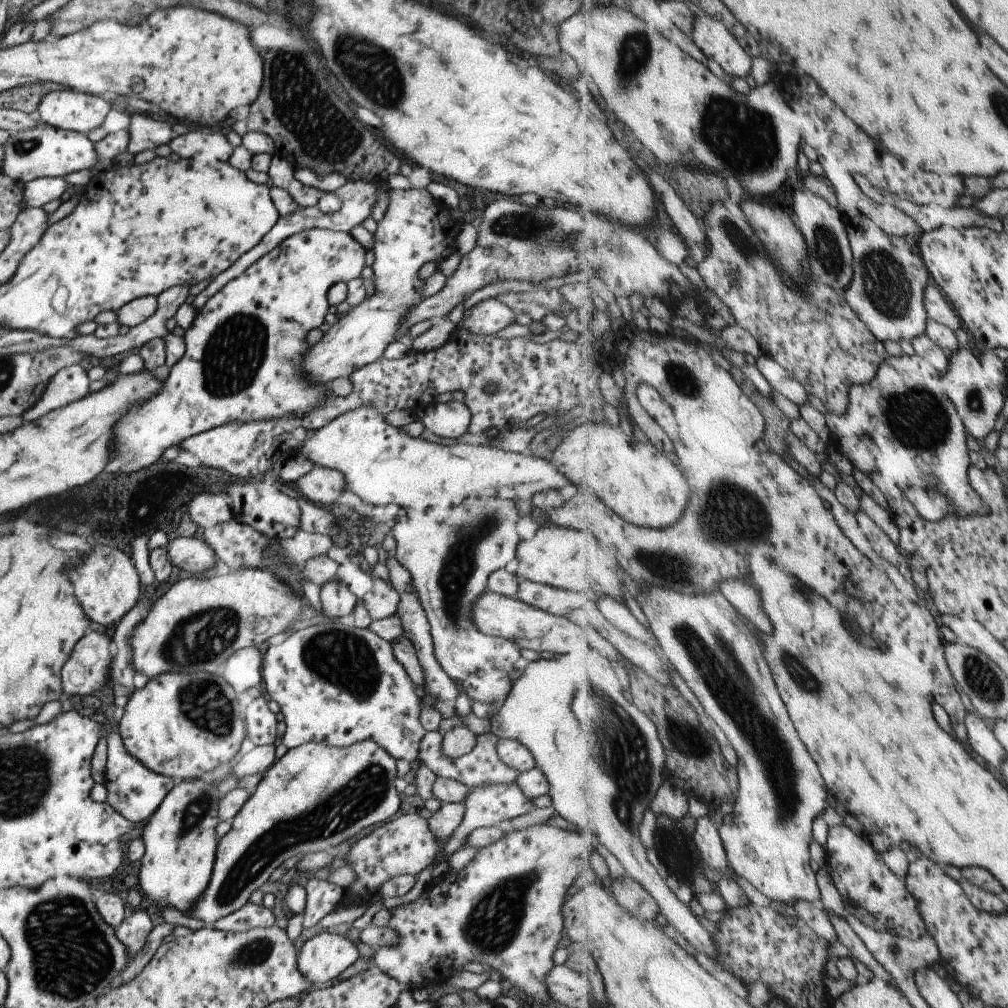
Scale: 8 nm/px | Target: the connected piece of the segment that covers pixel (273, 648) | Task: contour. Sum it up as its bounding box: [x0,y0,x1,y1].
[260,614,427,766]

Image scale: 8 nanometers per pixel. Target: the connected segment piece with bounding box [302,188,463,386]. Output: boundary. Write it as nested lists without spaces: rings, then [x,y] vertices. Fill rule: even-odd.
[[[425,189],[389,190],[386,212],[383,218],[377,222],[375,232],[372,233],[374,260],[371,266],[373,278],[371,282],[374,291],[370,295],[367,291],[366,296],[368,297],[354,307],[350,307],[343,317],[331,325],[317,344],[309,347],[302,363],[302,371],[306,377],[316,383],[325,383],[326,386],[329,386],[335,378],[348,377],[350,372],[356,368],[381,357],[387,344],[395,341],[396,330],[404,320],[408,309],[424,299],[422,295],[424,280],[419,274],[423,263],[425,261],[438,262],[442,258],[447,258],[451,253],[455,254],[455,239],[463,222],[451,219],[448,210],[449,208],[434,201]]]

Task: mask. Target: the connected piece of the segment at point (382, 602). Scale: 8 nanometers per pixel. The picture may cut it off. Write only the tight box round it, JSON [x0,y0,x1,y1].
[359,578,399,620]

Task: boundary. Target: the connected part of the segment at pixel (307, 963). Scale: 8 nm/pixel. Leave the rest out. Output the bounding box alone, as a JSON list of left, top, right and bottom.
[296,932,357,990]

